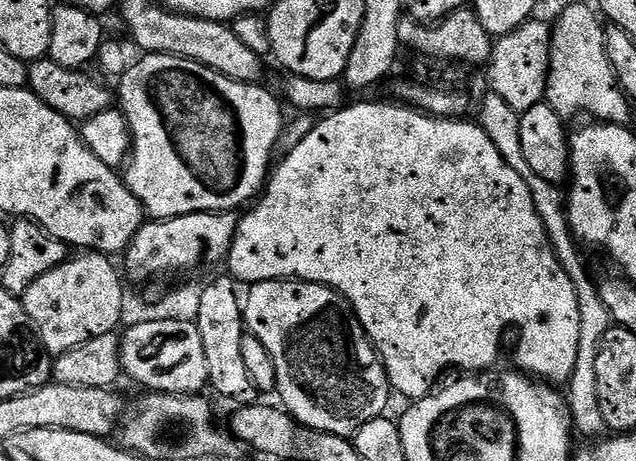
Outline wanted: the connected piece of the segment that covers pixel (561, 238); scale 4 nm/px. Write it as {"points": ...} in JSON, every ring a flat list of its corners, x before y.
{"points":[[490,91,485,95,476,120,487,135,487,139,491,139,491,143,495,143,495,151,499,151,499,155,503,155,507,167,511,167,511,171,516,171,523,179,523,183,527,183,527,187,531,191,531,199,535,203,535,211,539,215,539,219,543,219,543,227,549,232,549,244,552,245,563,271,567,271,567,275,575,287,575,295,579,299,579,355,575,359,573,374,567,382,567,388,569,388,567,404,576,432,578,434,586,433,589,439,597,439,606,432,606,428,603,410,599,407,599,386,597,386,595,376,595,359,599,355,603,335,607,335,607,331,613,325,613,320,607,307,603,307,598,282,596,280,593,282,588,267,581,262,580,251,582,252,582,250,569,230,567,203,563,198,562,190,560,193,557,190,560,188,552,181,539,179,539,175,535,175,535,171,531,171,531,166,523,155,523,143,519,143,521,114,517,113,516,109,511,107,506,100,501,99,499,95]]}

